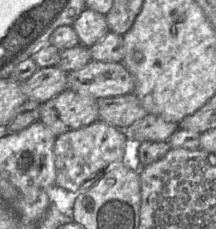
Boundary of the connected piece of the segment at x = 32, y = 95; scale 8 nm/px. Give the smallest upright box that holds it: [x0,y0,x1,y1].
[21,66,80,104]

